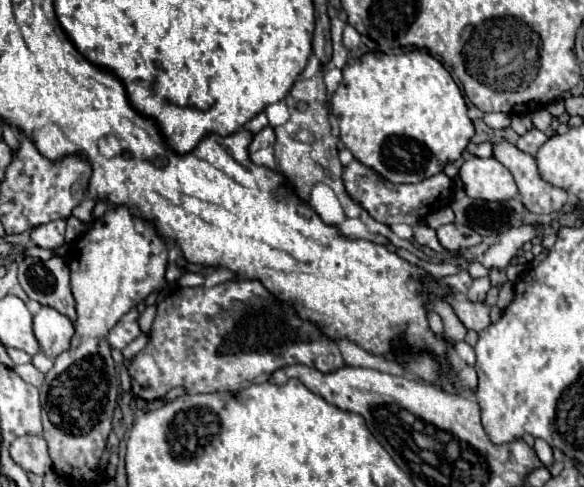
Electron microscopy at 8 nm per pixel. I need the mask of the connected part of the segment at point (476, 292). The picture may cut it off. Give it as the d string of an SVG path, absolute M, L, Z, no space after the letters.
M476 278L474 284L470 286L468 300L472 302L482 302L486 298L486 292L490 290L490 278Z

